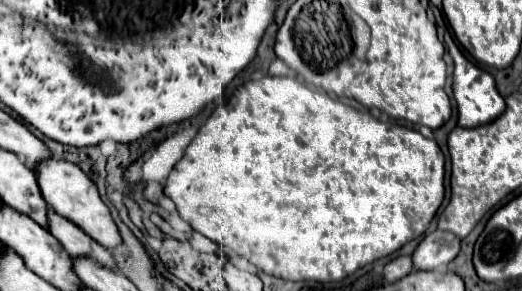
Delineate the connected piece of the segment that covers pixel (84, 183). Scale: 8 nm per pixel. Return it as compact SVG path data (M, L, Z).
M49 157L49 159L41 161L37 167L33 167L33 173L37 177L37 185L39 185L39 191L45 199L45 203L51 205L59 215L63 215L65 219L79 225L89 237L93 237L107 249L115 249L117 243L121 243L121 235L111 219L107 205L101 201L95 183L77 165Z

